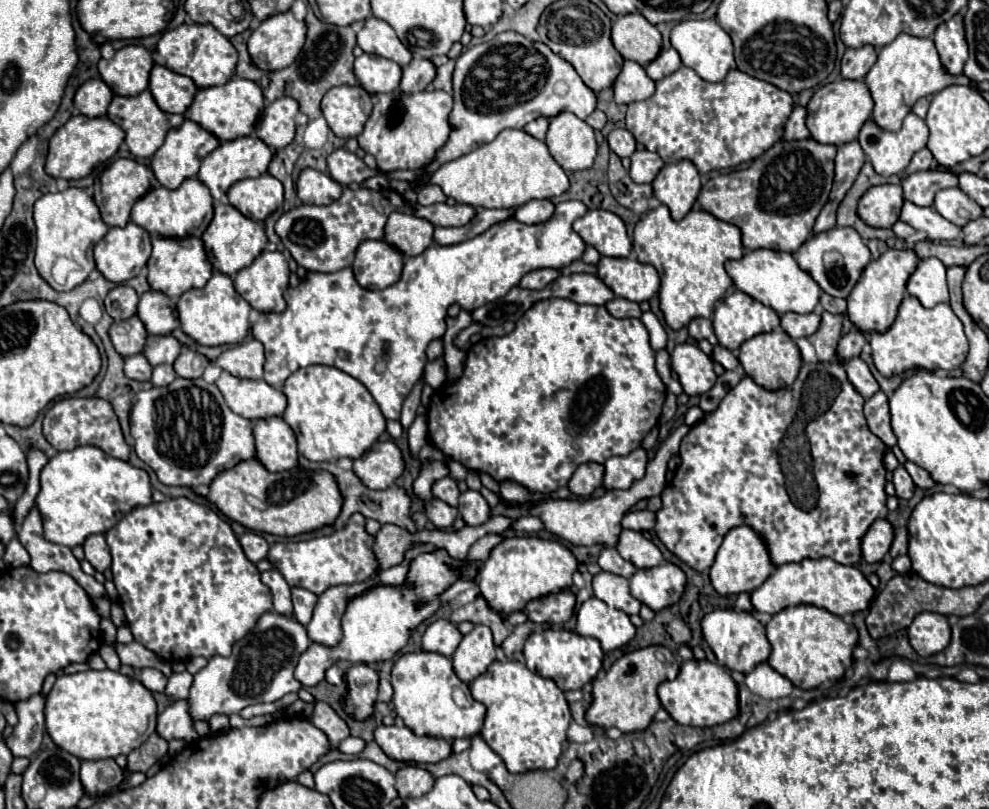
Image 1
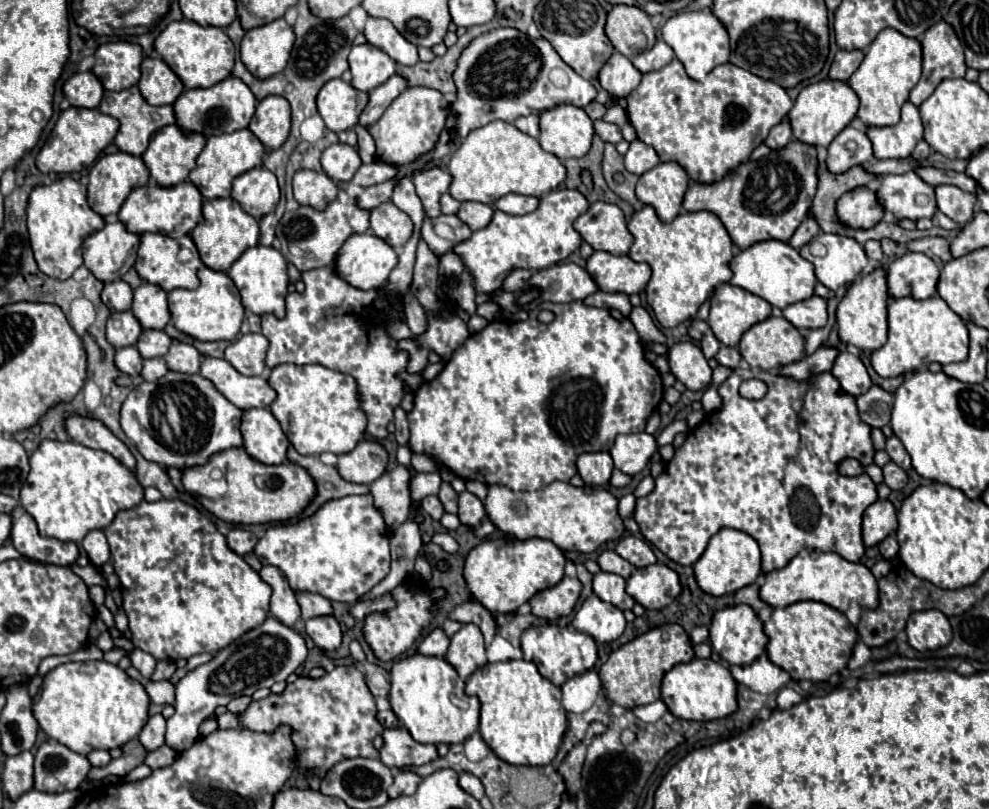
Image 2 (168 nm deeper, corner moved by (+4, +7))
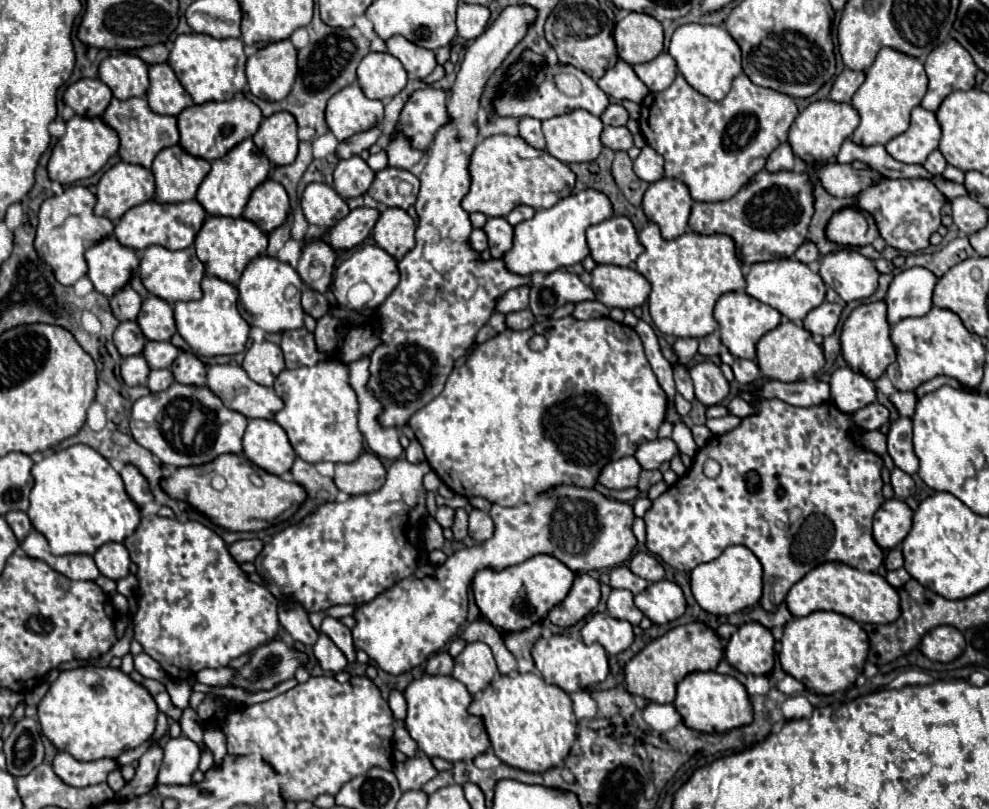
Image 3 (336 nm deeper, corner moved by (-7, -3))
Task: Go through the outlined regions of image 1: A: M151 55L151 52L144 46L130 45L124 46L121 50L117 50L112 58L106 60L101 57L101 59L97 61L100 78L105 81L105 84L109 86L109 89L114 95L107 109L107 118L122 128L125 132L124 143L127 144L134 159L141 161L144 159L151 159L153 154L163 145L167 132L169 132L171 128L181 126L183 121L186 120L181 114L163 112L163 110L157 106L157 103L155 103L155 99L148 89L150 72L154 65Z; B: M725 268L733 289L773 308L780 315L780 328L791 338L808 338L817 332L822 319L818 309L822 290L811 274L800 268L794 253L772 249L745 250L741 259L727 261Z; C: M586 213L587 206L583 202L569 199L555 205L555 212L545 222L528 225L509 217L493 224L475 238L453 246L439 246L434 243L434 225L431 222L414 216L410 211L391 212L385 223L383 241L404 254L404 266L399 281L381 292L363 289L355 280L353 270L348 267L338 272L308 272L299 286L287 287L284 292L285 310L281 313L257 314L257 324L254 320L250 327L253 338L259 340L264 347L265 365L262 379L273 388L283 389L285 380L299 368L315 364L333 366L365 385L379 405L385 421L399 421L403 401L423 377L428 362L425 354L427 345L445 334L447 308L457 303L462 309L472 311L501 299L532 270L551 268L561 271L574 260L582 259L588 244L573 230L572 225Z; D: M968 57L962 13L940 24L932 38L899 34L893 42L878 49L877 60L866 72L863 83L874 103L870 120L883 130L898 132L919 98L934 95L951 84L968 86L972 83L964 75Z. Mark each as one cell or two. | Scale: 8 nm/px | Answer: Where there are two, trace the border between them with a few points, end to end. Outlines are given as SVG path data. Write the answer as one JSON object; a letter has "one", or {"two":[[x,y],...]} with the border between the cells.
{"A":{"two":[[148,89],[140,91],[136,95],[114,95]]},"B":{"two":[[817,309],[806,313],[787,311],[780,315]]},"C":{"two":[[433,243],[430,243],[420,253],[405,258]]},"D":{"two":[[932,38],[941,65],[950,74],[963,75]]}}

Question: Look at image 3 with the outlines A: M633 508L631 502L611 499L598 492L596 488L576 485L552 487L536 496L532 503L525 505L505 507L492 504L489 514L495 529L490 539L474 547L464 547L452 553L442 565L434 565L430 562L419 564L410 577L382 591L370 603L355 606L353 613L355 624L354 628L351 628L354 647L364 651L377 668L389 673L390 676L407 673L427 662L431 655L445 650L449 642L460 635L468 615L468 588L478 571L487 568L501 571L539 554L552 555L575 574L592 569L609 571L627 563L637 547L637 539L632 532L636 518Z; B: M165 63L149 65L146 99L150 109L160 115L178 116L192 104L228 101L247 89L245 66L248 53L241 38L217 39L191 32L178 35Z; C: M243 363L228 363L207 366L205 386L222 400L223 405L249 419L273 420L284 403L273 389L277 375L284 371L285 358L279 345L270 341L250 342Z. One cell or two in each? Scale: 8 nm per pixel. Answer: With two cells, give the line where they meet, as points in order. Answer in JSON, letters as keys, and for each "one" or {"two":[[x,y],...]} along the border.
{"A":"one","B":{"two":[[167,61],[175,77],[194,103]]},"C":{"two":[[241,365],[243,370],[253,380],[266,386],[272,386]]}}

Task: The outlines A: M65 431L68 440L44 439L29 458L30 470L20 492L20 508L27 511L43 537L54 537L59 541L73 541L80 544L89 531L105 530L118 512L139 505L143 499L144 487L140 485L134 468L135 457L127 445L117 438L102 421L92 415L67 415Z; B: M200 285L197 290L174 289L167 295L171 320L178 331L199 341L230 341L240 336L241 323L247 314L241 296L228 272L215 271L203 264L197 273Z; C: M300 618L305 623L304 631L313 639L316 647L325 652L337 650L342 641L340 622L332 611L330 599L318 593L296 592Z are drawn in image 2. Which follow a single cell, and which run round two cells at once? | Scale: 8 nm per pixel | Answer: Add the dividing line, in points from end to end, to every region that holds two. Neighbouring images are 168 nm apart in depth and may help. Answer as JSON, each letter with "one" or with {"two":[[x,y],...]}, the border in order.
{"A":{"two":[[68,440],[80,442],[91,448],[104,450],[133,470]]},"B":"one","C":{"two":[[332,613],[313,616],[304,621]]}}

